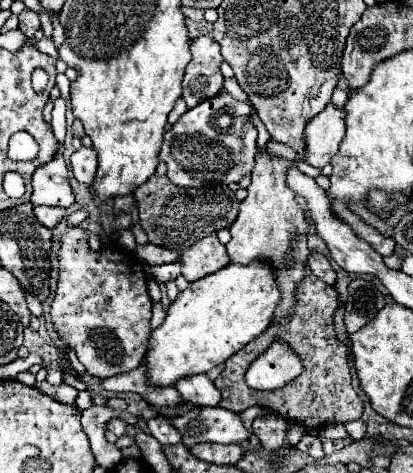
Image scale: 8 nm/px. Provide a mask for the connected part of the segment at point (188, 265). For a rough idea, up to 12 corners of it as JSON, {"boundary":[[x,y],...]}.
{"boundary":[[217,235],[183,251],[191,283],[223,269],[229,255]]}

